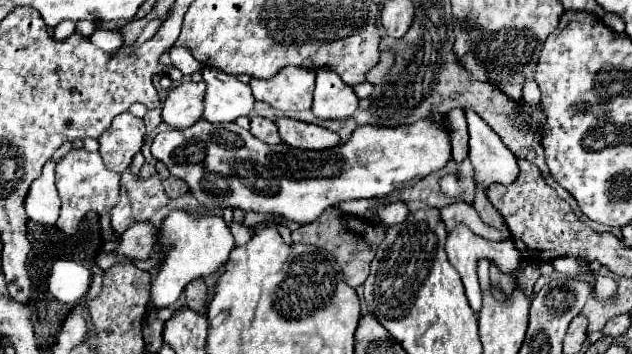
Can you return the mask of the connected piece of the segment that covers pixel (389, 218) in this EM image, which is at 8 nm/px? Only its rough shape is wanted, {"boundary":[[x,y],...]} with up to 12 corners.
{"boundary":[[402,201],[376,209],[376,215],[386,225],[402,223],[408,207]]}

